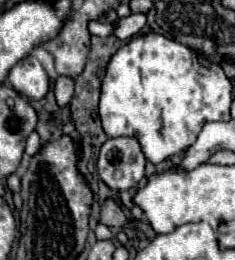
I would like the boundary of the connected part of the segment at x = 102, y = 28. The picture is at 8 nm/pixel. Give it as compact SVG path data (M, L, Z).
M90 21L88 31L98 37L108 37L108 35L112 35L112 25L106 21Z

